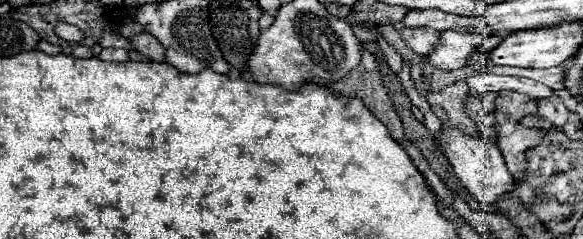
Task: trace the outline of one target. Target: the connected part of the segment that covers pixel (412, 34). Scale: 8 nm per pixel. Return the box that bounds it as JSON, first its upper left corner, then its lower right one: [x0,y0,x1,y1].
[401,28,439,56]

